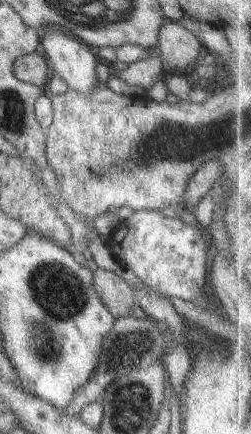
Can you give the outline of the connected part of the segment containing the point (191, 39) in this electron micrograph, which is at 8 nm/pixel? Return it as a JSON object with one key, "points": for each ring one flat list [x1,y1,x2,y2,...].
{"points":[[167,19,159,29,157,47,168,68,183,68,188,71,205,54,197,36,173,19]]}

